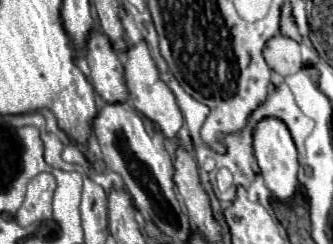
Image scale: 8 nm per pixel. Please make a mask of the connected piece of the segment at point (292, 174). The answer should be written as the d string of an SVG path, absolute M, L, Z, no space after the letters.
M265 118L255 128L253 136L253 150L259 168L263 170L263 180L267 188L271 190L271 196L283 204L291 202L299 188L299 162L297 162L297 148L293 144L293 138L287 130L287 126L277 118Z

